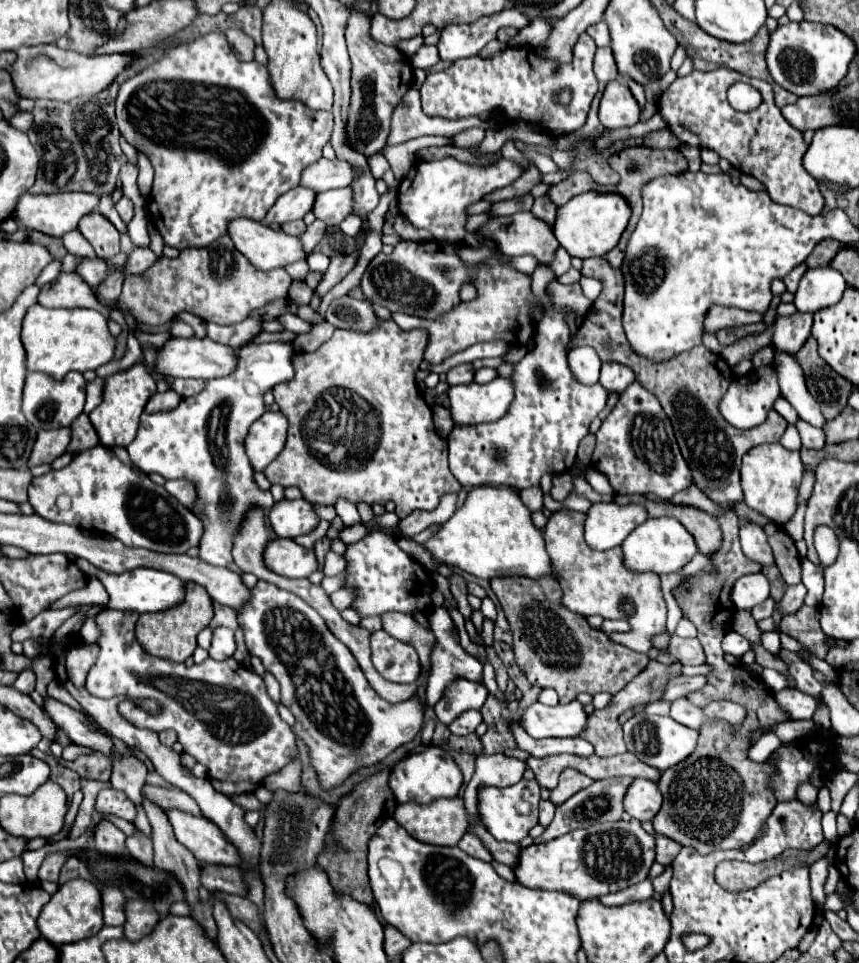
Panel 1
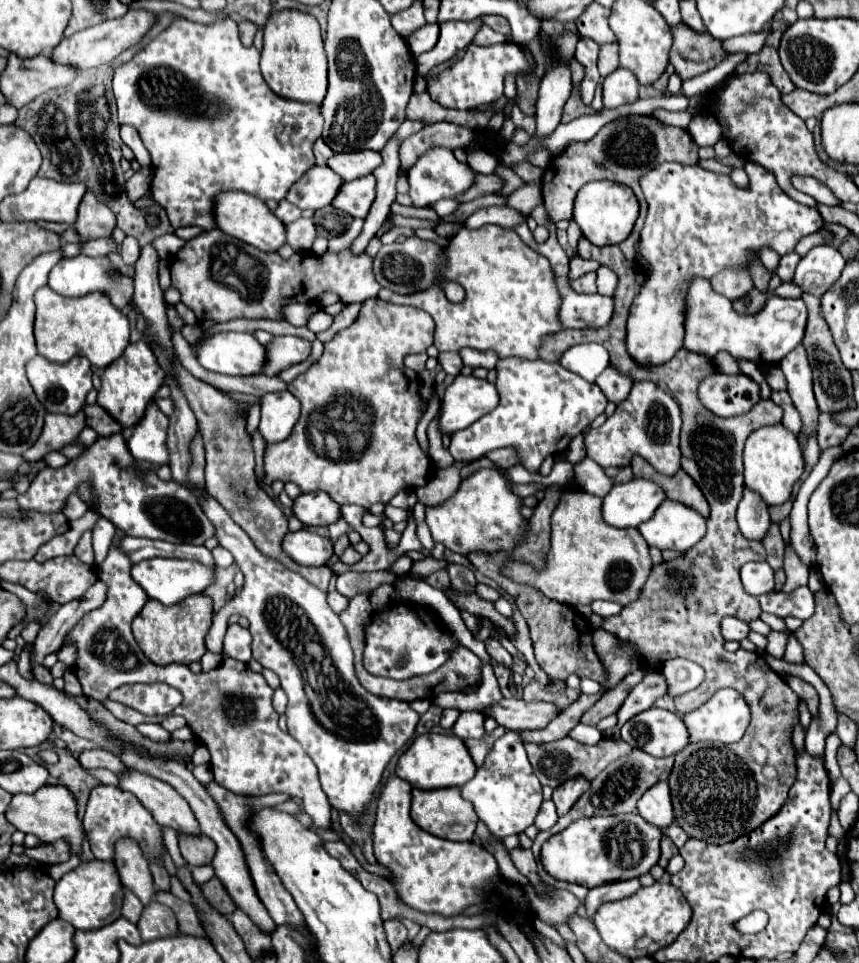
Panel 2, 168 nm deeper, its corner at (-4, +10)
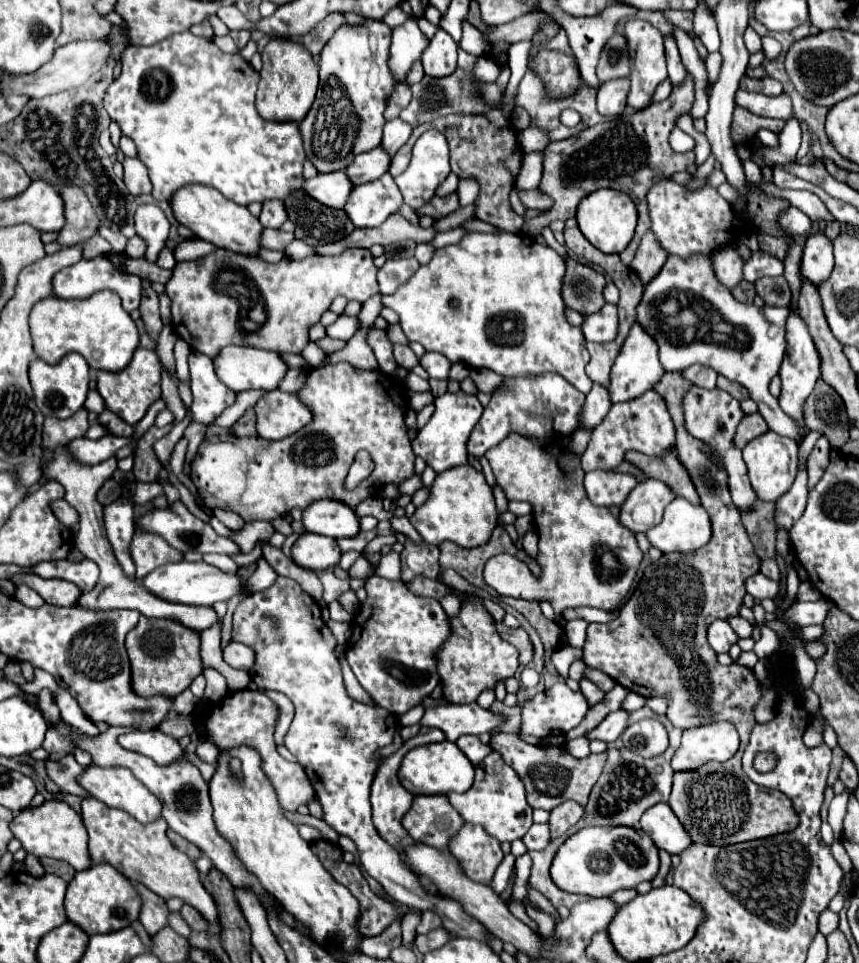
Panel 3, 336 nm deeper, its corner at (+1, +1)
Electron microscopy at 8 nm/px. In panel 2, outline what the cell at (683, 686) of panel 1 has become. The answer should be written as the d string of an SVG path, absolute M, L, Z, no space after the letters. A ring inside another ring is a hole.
M648 672L648 674L644 676L644 680L630 690L628 698L624 700L624 704L622 704L620 710L616 712L616 716L618 716L618 726L624 726L624 722L630 720L632 716L636 716L636 714L652 708L652 704L654 704L660 696L664 696L666 690L668 690L668 686L666 686L664 676L662 676L660 672Z

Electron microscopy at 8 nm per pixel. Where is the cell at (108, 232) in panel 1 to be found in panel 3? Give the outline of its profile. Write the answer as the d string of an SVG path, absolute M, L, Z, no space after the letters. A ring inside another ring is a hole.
M65 185L59 191L63 193L67 223L61 229L57 241L63 247L81 245L97 233L101 223L95 217L95 211L93 211L91 203L87 201L87 195L83 193L83 189L79 189L75 185Z

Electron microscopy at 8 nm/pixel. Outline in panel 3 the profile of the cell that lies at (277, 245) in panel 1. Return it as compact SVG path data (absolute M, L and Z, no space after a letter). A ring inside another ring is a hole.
M187 185L181 191L175 193L171 199L171 207L175 213L175 219L189 227L199 239L213 243L221 249L231 249L241 255L257 255L261 249L261 233L263 225L257 221L255 215L245 205L239 205L225 195L221 195L217 189L207 185Z

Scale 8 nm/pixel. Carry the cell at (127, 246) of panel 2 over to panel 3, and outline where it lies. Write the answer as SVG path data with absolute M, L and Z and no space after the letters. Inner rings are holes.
M137 235L133 239L127 241L127 247L125 247L125 255L127 257L143 257L143 239L139 239Z

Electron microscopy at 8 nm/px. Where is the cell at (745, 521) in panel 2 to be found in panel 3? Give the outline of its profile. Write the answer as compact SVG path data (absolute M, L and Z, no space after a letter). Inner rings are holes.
M693 385L685 399L683 399L683 409L685 409L685 427L687 431L697 437L697 439L703 439L709 447L713 447L713 451L717 451L717 455L721 457L721 461L725 463L725 469L729 473L729 489L731 489L731 497L733 497L733 503L737 505L737 509L741 513L747 513L751 511L753 503L757 501L757 495L749 483L749 477L747 477L747 467L741 459L741 451L733 447L733 435L735 435L735 429L739 425L739 421L745 417L741 405L737 399L733 399L727 391L715 387L715 389L703 389L703 387L697 387Z

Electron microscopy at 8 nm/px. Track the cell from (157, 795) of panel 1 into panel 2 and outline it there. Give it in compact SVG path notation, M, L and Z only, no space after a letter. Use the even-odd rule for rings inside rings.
M92 748L92 750L84 750L80 756L78 756L78 762L84 766L84 768L106 768L106 770L112 770L116 776L120 776L124 772L124 764L120 762L120 758L108 750L102 750L102 748Z

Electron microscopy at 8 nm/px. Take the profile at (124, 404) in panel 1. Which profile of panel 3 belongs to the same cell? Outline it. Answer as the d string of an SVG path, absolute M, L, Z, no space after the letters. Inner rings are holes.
M141 347L135 351L131 363L123 371L119 373L97 371L97 391L101 393L105 407L129 425L137 425L147 413L147 409L151 407L151 403L155 403L161 397L159 383L161 383L161 363L155 351L141 349Z

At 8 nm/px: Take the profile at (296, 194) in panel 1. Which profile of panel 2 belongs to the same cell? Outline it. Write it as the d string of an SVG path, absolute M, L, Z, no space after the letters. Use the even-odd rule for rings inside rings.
M312 166L288 192L286 200L300 210L318 210L330 206L344 180L328 166Z

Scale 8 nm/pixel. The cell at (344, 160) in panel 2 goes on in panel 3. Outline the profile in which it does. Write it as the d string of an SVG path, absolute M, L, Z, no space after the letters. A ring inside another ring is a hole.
M375 147L373 151L357 155L355 161L345 169L345 173L353 185L361 185L361 183L375 181L383 173L387 173L389 163L391 163L391 157L381 147Z

